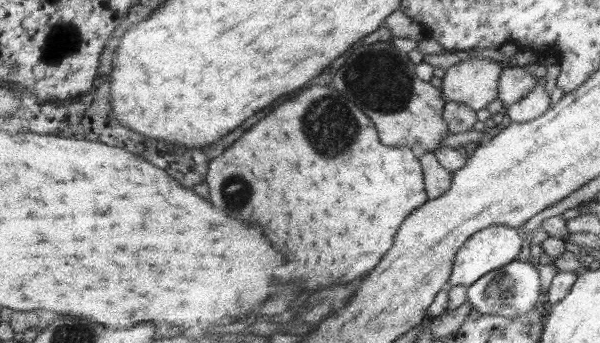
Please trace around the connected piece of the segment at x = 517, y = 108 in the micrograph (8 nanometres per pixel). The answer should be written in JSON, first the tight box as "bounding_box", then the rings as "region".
{"bounding_box":[507,79,551,122],"region":[[[537,79],[535,88],[521,98],[519,102],[509,105],[507,114],[513,122],[528,122],[543,115],[551,105],[549,93],[545,90],[544,81]]]}

